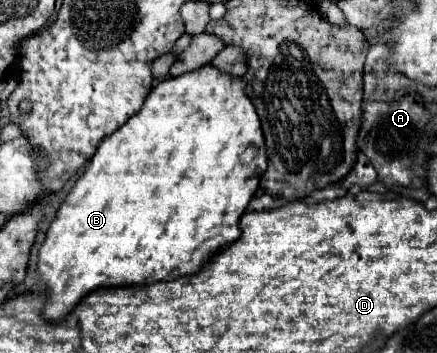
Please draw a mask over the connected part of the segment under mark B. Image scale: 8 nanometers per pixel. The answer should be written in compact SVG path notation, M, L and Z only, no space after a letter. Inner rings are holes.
M206 64L198 70L180 74L178 78L166 78L166 80L158 82L146 96L140 112L136 112L122 128L118 128L116 132L112 132L100 140L96 154L92 156L92 160L86 166L86 170L82 172L82 176L76 180L66 202L60 206L56 220L50 224L46 240L38 252L38 274L40 274L42 282L46 284L46 296L48 296L46 308L44 308L44 318L62 320L70 312L70 308L74 304L78 304L78 300L82 300L82 296L86 296L88 292L92 292L100 286L136 286L136 284L154 284L160 280L170 282L170 280L188 276L190 272L196 272L198 268L202 268L214 256L214 252L218 252L218 248L240 238L238 220L246 212L246 208L260 184L260 176L264 174L264 170L266 170L266 150L264 150L264 134L260 128L260 118L256 114L252 100L246 94L246 82L240 76L220 72L218 68L210 68L210 64ZM248 146L256 146L258 154L254 156L254 160L250 164L244 164L240 156Z

